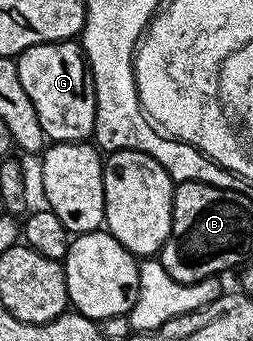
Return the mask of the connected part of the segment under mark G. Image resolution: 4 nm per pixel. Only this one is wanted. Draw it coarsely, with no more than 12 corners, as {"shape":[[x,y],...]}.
{"shape":[[82,43],[29,46],[17,74],[44,137],[95,131]]}

